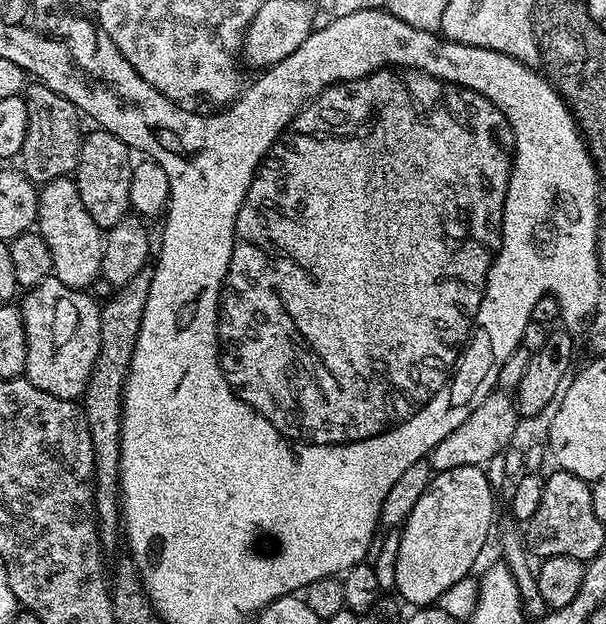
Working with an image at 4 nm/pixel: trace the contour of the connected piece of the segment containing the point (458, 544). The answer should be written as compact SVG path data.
M478 466L450 468L433 473L430 484L414 512L405 520L400 534L400 547L396 550L396 590L412 605L412 608L428 608L436 604L442 594L458 580L473 573L472 565L480 558L488 533L492 530L492 490L493 483L488 481L485 471Z

